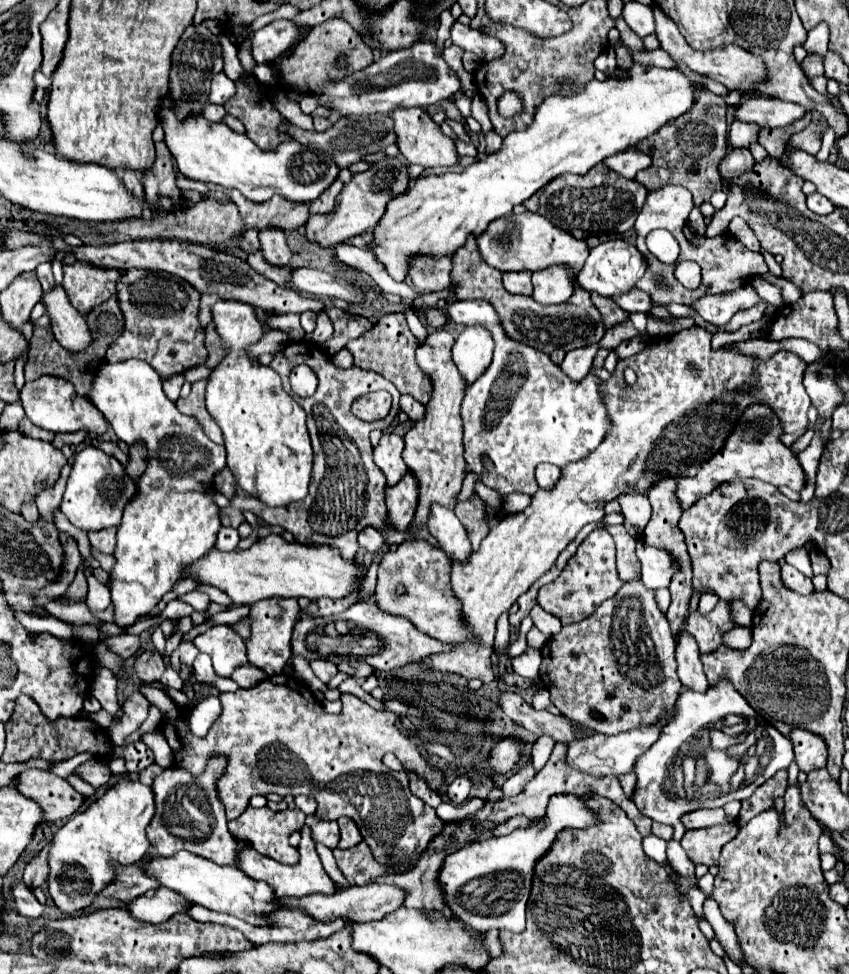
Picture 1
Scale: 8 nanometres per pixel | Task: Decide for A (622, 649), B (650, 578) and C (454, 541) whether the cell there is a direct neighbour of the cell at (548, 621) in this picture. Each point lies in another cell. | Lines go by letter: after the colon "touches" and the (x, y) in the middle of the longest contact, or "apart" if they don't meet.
A: touches (555, 634)
B: apart
C: apart

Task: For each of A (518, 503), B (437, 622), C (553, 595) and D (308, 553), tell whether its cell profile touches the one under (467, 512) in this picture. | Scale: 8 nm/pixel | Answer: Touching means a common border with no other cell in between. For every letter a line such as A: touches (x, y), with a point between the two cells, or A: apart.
A: apart
B: apart
C: apart
D: apart

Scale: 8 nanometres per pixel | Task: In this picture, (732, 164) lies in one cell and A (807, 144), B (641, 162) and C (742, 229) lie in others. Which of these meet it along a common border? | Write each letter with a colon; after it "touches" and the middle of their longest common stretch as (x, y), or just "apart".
A: apart
B: apart
C: apart

